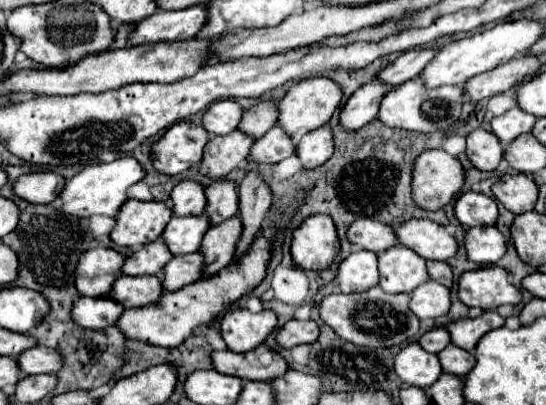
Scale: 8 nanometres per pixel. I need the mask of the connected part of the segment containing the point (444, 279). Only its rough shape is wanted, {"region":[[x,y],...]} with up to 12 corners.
{"region":[[429,261],[427,271],[433,281],[453,285],[449,263]]}

